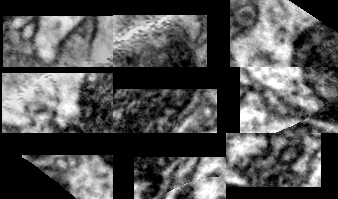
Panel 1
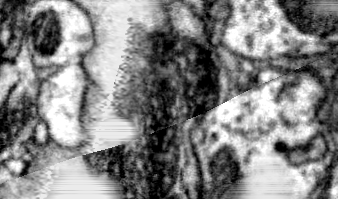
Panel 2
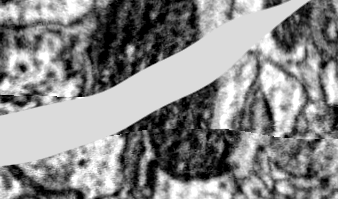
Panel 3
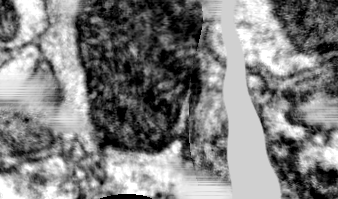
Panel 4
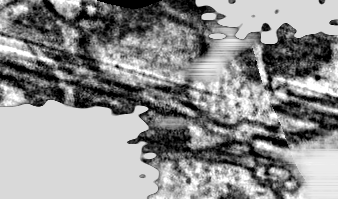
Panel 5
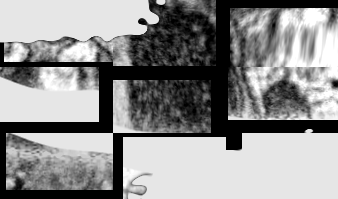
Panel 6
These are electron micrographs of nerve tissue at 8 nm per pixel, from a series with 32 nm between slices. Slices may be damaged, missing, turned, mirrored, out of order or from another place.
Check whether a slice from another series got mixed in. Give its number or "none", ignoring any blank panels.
5

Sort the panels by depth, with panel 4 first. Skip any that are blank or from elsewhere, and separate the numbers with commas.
4, 3, 1, 2, 6

